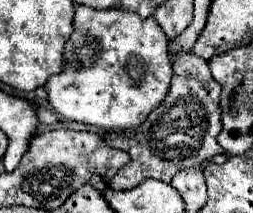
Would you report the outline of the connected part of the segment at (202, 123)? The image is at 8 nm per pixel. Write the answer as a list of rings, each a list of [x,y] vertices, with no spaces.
[[[178,53],[174,59],[174,75],[164,101],[148,115],[148,119],[136,127],[120,133],[106,133],[104,141],[110,147],[124,149],[132,155],[132,161],[122,167],[110,181],[110,189],[128,191],[140,185],[144,179],[158,179],[170,183],[170,179],[184,169],[196,167],[210,161],[214,155],[224,153],[216,137],[220,125],[220,87],[214,83],[208,63],[198,59],[194,53]]]

